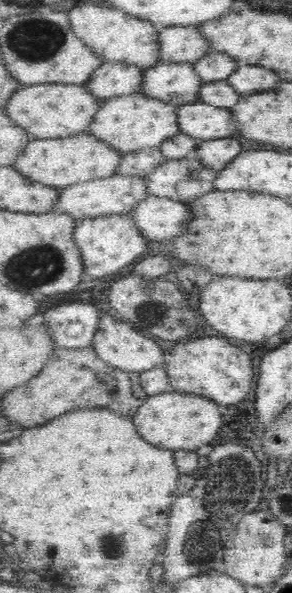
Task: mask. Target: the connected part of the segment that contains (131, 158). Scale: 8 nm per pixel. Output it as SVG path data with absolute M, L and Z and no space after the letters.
M146 147L123 154L118 173L145 177L166 160L159 148Z

